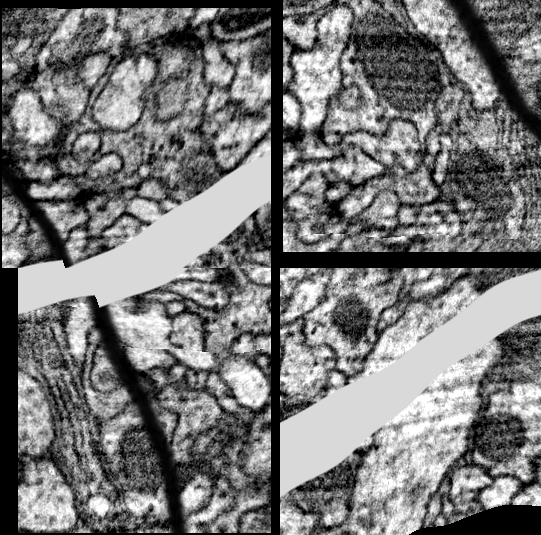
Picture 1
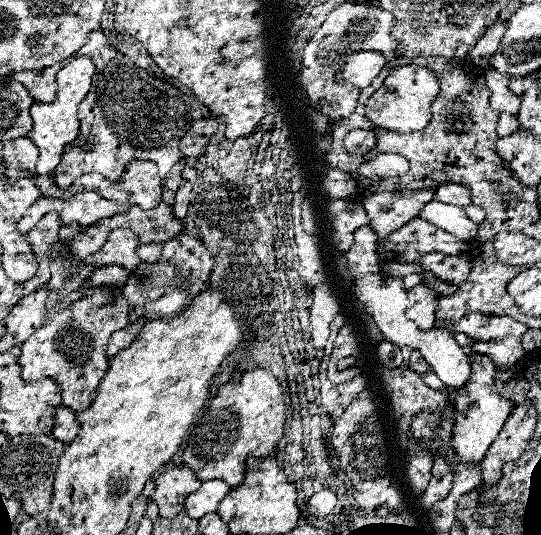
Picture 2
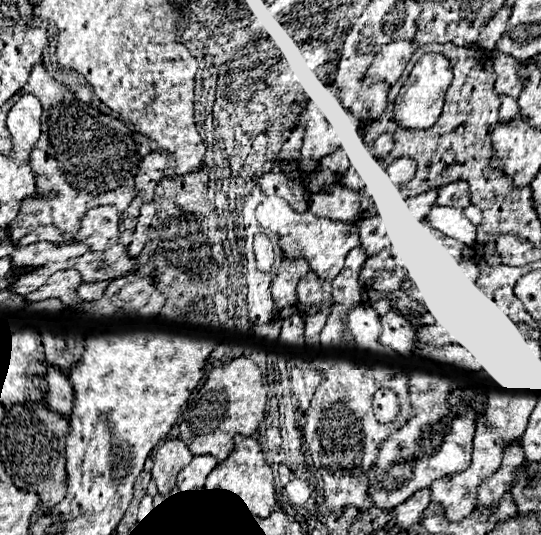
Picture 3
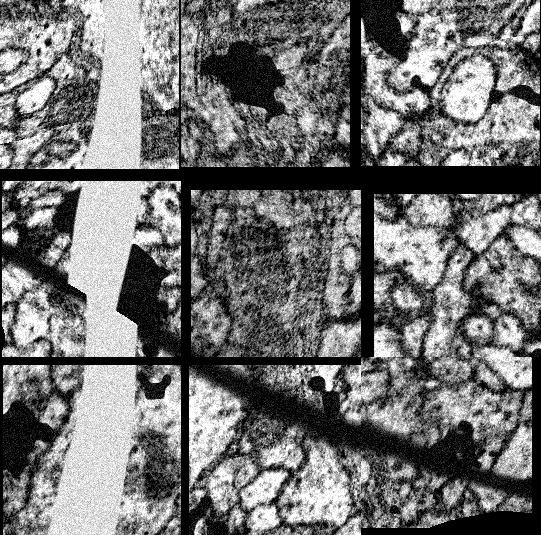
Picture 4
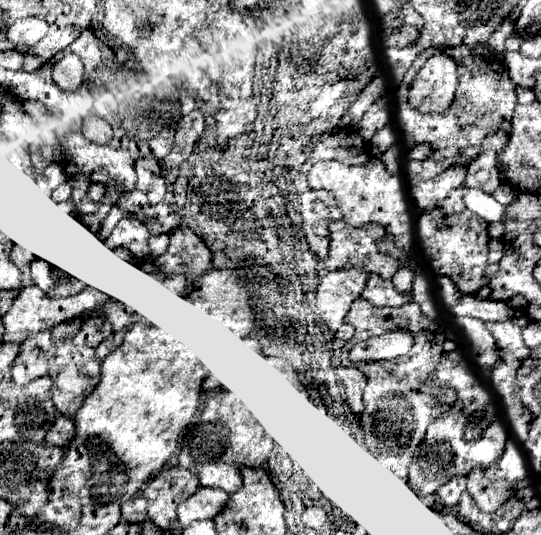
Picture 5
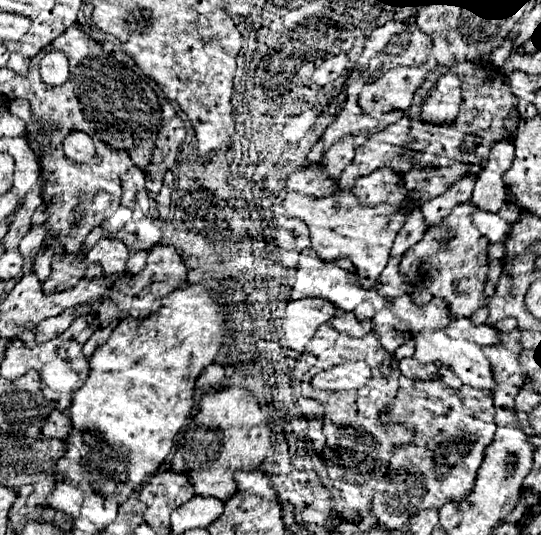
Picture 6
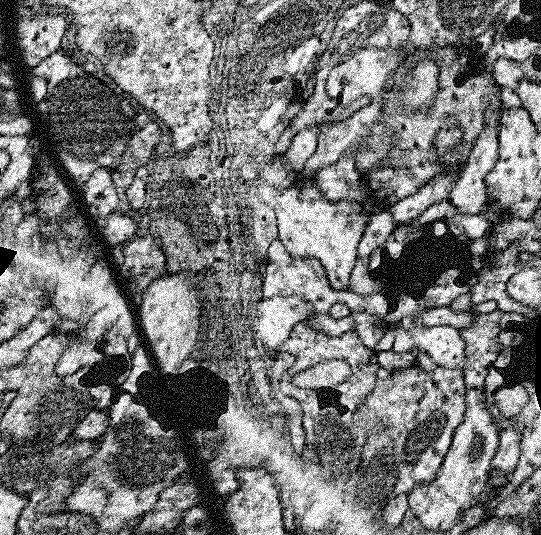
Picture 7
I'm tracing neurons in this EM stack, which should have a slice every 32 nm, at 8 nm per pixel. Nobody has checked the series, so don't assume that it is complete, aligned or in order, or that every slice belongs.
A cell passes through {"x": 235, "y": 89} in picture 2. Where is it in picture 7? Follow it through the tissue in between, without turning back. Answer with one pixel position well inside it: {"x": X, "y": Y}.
{"x": 143, "y": 27}

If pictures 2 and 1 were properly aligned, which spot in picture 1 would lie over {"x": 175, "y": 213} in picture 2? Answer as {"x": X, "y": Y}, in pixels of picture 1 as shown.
{"x": 435, "y": 178}

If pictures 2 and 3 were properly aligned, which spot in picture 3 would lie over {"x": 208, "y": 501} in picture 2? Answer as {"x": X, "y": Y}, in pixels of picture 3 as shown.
{"x": 196, "y": 474}

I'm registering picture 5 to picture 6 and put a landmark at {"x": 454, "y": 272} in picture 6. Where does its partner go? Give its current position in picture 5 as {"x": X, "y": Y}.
{"x": 455, "y": 252}

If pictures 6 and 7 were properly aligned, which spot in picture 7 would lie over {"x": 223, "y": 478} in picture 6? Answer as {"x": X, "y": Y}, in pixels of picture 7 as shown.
{"x": 223, "y": 474}

